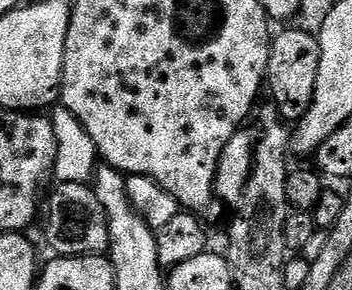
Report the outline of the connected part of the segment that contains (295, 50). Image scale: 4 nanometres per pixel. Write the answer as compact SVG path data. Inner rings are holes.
M285 30L274 37L269 44L269 63L265 69L267 94L273 97L272 109L286 123L296 124L303 116L307 116L307 108L311 108L311 100L315 100L315 80L319 80L319 40L317 34L308 34L305 30Z

